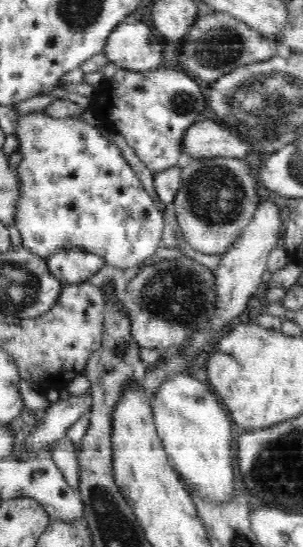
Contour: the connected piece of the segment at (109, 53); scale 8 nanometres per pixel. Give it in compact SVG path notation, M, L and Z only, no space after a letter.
M142 21L119 23L109 36L103 54L110 63L128 71L146 72L163 64L158 41Z

